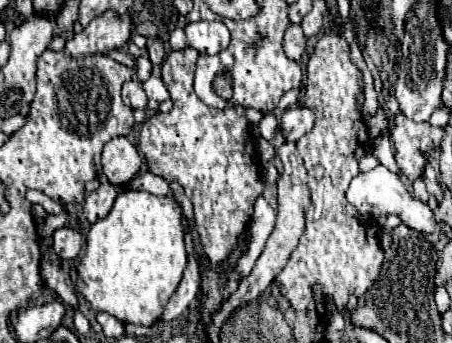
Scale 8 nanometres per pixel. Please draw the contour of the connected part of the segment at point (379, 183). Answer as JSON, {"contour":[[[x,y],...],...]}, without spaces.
{"contour":[[[376,166],[370,172],[360,172],[348,186],[346,190],[346,198],[352,206],[356,206],[356,210],[360,214],[368,214],[372,218],[380,218],[380,216],[398,216],[402,220],[404,226],[420,232],[420,234],[432,234],[436,230],[436,220],[434,220],[434,212],[428,208],[426,202],[418,200],[416,196],[412,196],[412,192],[404,186],[404,182],[400,180],[398,174],[390,172],[384,166]]]}

